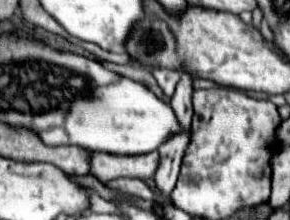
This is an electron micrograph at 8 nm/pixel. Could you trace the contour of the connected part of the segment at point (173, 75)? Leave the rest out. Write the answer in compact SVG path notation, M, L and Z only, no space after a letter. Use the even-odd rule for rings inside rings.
M153 68L151 74L155 76L157 84L161 86L161 90L167 94L167 96L173 96L175 92L175 86L181 78L181 72L179 70L169 70L169 68Z

